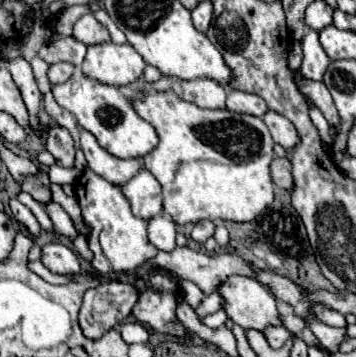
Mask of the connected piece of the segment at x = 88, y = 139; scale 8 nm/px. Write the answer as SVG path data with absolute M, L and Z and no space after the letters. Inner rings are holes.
M82 130L80 134L80 144L86 154L88 168L98 176L104 176L104 180L108 180L110 184L124 186L132 176L136 176L136 172L142 170L140 160L120 160L108 154L104 148L100 148L96 138L86 130Z

